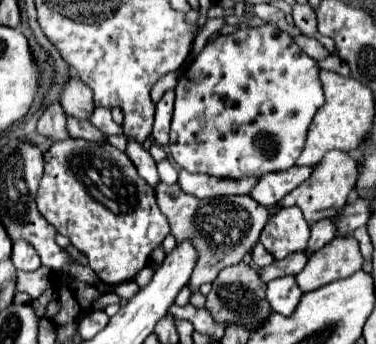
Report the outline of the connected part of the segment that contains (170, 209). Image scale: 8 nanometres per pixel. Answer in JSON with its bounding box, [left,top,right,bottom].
[156,182,268,294]

